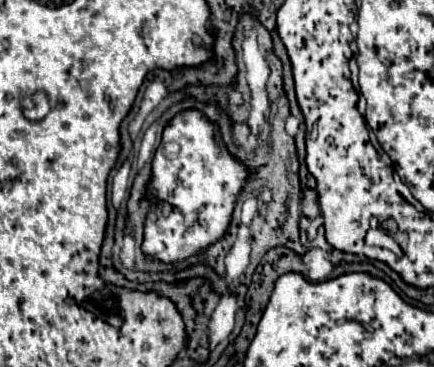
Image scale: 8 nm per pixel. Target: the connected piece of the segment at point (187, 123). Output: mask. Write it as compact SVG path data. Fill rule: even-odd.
M198 109L180 111L164 127L162 141L180 143L180 155L174 161L170 161L160 151L154 153L150 189L154 193L156 201L160 203L160 207L158 207L160 211L158 211L156 221L146 217L144 241L142 241L140 249L148 259L156 259L162 263L176 263L176 261L184 261L186 257L192 257L192 255L206 251L212 243L216 243L224 237L224 233L228 231L230 221L232 221L232 211L234 211L236 199L240 197L244 185L248 183L250 173L248 173L248 167L240 159L230 155L230 151L222 143L222 137L216 137L216 123L208 121Z

